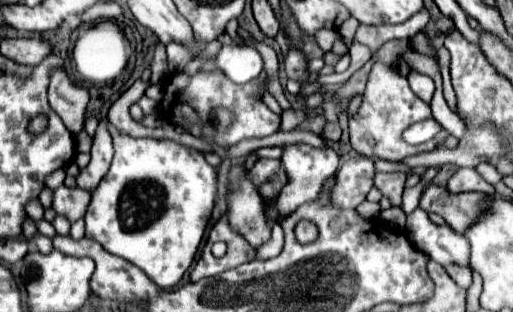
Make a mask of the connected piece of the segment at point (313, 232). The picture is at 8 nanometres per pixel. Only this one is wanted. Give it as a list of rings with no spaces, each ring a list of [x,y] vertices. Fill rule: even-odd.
[[[299,222],[295,228],[295,236],[299,242],[313,242],[317,238],[317,228],[311,222]]]

